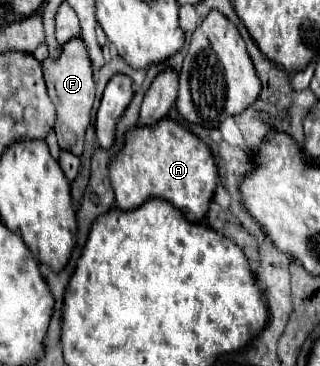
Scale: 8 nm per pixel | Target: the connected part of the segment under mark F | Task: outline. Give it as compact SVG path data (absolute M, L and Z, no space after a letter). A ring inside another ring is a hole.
M71 39L61 57L57 61L45 59L43 63L43 73L47 81L47 91L49 97L57 109L57 121L55 121L55 133L59 139L59 147L63 151L71 151L75 155L81 155L83 151L83 139L85 139L85 129L91 123L91 107L95 99L95 81L93 81L93 71L91 71L91 61L87 57L87 49L81 39Z

